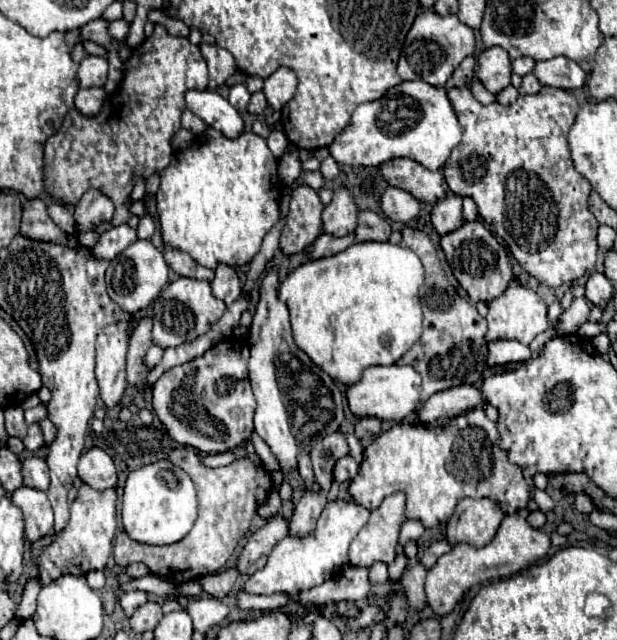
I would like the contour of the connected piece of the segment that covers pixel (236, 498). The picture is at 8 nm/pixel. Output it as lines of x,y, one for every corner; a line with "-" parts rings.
180,447
170,453
170,461
176,467
184,469
196,485
200,513
192,531
182,541
164,545
164,547
136,543
126,533
120,533
114,541
114,561
120,567
128,567
130,563
140,561
154,575
160,575
162,579
168,579
170,583
178,583
180,579
180,585
182,585
186,581
212,575
220,571
222,567
226,567
238,543
250,533
250,525
256,517
256,511
260,505
264,505
274,485
272,485
270,473
266,473
262,465
252,463
252,459
248,457
236,459
228,467
212,469
200,463
200,455
192,447

